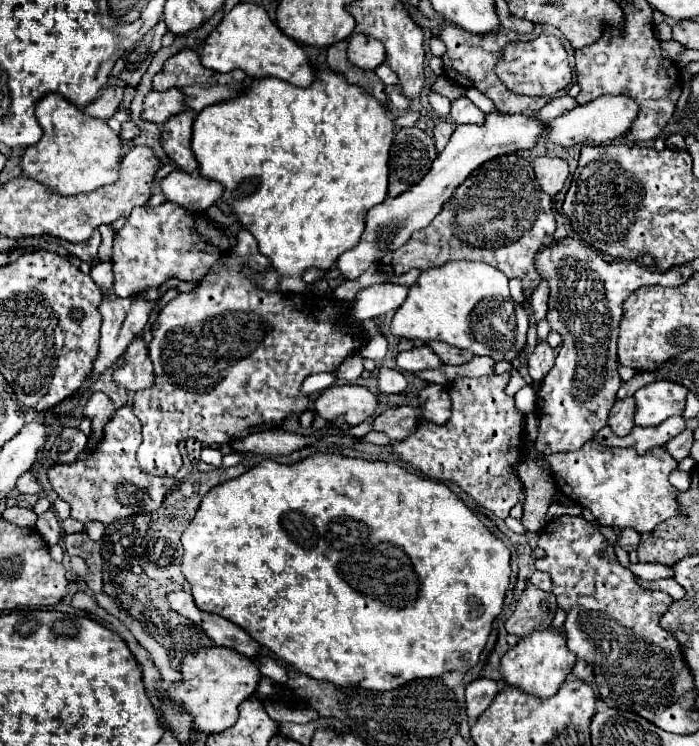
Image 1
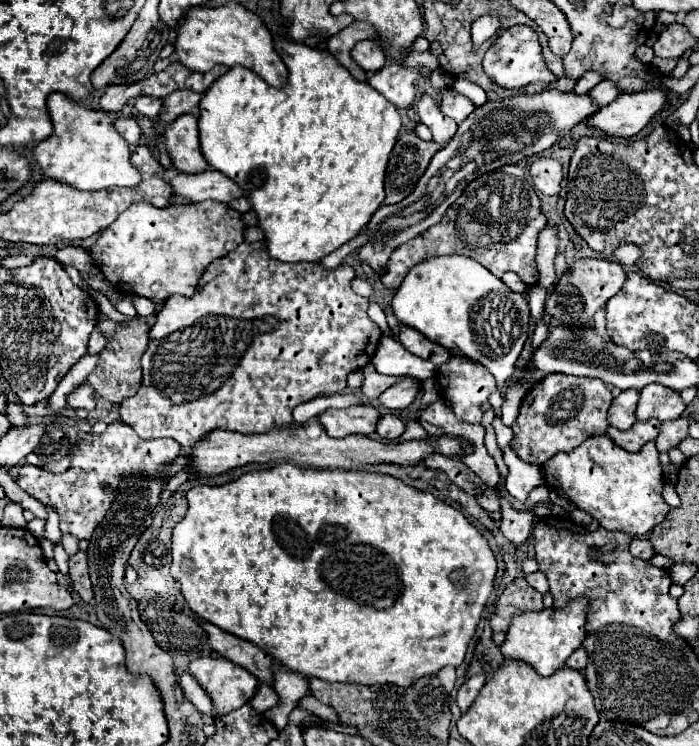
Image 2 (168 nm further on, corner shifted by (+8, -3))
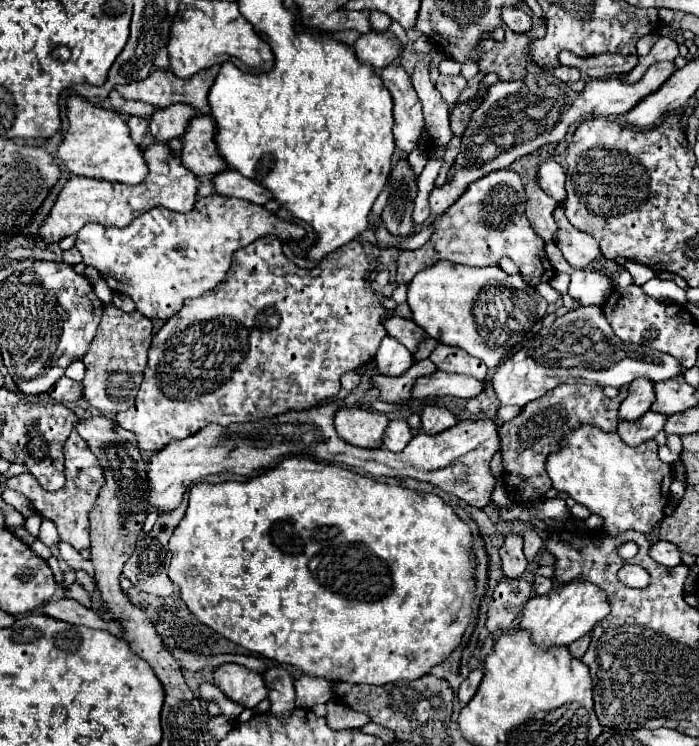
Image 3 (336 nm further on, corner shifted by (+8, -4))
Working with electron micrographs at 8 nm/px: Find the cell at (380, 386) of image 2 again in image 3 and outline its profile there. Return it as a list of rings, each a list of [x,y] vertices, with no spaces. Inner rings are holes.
[[[333,401],[329,405],[315,405],[313,409],[303,409],[303,411],[287,411],[283,415],[271,417],[271,419],[259,419],[253,423],[233,423],[227,427],[221,425],[207,425],[205,429],[199,429],[197,433],[179,439],[179,441],[171,441],[165,449],[157,451],[151,457],[149,463],[149,483],[151,483],[151,495],[149,501],[151,505],[159,511],[171,511],[175,509],[185,491],[189,489],[189,485],[197,483],[199,479],[207,477],[207,475],[215,475],[215,473],[227,473],[231,471],[233,475],[251,475],[257,469],[263,469],[267,465],[271,465],[273,461],[285,459],[285,457],[309,457],[309,459],[317,459],[323,463],[343,463],[343,467],[355,469],[359,473],[371,473],[371,475],[387,475],[387,477],[413,477],[419,481],[429,481],[437,487],[441,487],[447,493],[457,495],[459,499],[463,499],[465,503],[473,505],[473,507],[485,507],[491,501],[491,489],[495,483],[495,477],[489,471],[489,461],[493,457],[493,453],[499,449],[499,433],[497,433],[497,425],[495,421],[463,421],[439,435],[427,435],[427,433],[417,433],[409,445],[401,451],[401,453],[393,453],[387,449],[361,449],[355,445],[345,443],[343,439],[337,437],[335,427],[333,427],[333,415],[339,409],[339,401]],[[457,463],[465,463],[463,465],[463,475],[459,475],[461,469],[457,469]]]

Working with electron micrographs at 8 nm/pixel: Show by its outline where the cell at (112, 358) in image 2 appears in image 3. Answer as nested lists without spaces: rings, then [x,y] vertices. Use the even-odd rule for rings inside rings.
[[[113,303],[105,305],[97,335],[91,343],[91,349],[83,357],[87,369],[83,379],[83,397],[91,407],[99,411],[119,413],[133,405],[139,385],[143,381],[151,337],[153,325],[145,315],[119,311]]]

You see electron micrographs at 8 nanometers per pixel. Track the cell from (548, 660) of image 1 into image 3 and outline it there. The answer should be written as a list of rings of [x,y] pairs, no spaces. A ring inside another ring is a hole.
[[[573,581],[567,585],[561,585],[559,589],[551,589],[545,595],[535,595],[527,601],[521,613],[519,629],[531,635],[531,641],[539,649],[551,649],[551,647],[567,647],[573,641],[585,637],[591,633],[593,625],[599,623],[609,613],[609,603],[605,593],[587,581]]]

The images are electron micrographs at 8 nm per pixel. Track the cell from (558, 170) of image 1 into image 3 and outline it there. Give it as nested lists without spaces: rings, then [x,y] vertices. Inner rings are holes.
[[[555,161],[541,163],[537,169],[537,177],[539,177],[541,189],[547,195],[551,195],[557,203],[561,203],[565,199],[565,171],[559,163],[555,163]]]

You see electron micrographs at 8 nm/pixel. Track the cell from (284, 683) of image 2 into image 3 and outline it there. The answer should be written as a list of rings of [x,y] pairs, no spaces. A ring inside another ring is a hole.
[[[301,675],[295,679],[295,703],[301,709],[311,709],[317,703],[327,703],[331,699],[331,681],[319,677]]]

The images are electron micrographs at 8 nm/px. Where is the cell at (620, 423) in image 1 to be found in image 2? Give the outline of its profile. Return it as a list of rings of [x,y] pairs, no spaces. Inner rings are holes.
[[[623,390],[617,398],[613,398],[613,404],[609,408],[609,422],[611,426],[619,430],[629,430],[635,422],[635,408],[639,400],[639,390]]]

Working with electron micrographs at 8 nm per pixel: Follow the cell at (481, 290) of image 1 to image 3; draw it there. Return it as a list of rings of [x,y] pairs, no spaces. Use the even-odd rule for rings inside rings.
[[[437,261],[437,265],[417,273],[407,289],[407,305],[411,307],[413,321],[425,329],[429,337],[443,345],[461,347],[469,355],[485,361],[489,369],[495,369],[509,349],[521,343],[529,329],[543,319],[547,311],[547,301],[535,291],[535,287],[525,283],[521,275],[507,275],[501,267],[465,267],[453,265],[451,261]]]

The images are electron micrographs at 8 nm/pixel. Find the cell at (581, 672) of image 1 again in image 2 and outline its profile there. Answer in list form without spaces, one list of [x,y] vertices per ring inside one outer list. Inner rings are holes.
[[[579,646],[565,662],[569,668],[575,668],[575,670],[585,670],[585,664],[587,664],[587,652],[583,646]]]

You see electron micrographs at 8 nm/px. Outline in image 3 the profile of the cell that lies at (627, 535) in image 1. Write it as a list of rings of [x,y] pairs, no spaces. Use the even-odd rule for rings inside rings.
[[[657,541],[655,545],[651,545],[649,555],[651,555],[657,563],[661,563],[661,565],[665,565],[665,567],[675,567],[675,565],[681,563],[681,553],[679,553],[679,549],[673,547],[671,543],[665,543],[665,541]]]

